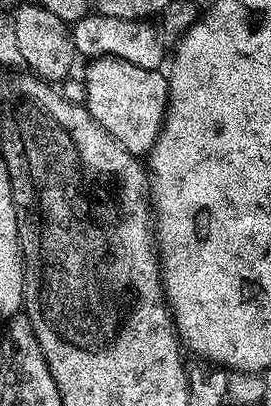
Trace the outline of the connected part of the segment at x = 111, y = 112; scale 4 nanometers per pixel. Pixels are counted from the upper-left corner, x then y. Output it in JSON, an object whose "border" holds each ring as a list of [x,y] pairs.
{"border":[[[96,58],[85,70],[83,105],[124,150],[145,156],[161,135],[165,112],[169,108],[169,80],[160,69],[144,70],[118,58]]]}

